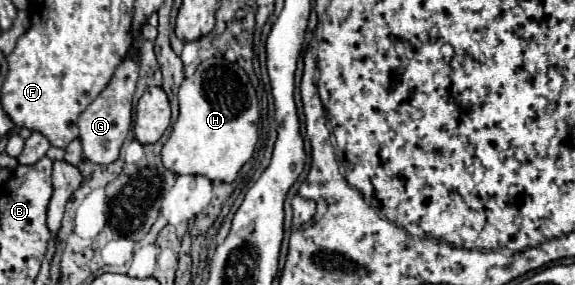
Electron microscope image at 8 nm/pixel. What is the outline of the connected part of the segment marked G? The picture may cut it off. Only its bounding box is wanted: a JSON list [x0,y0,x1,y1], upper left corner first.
[79,58,139,164]

